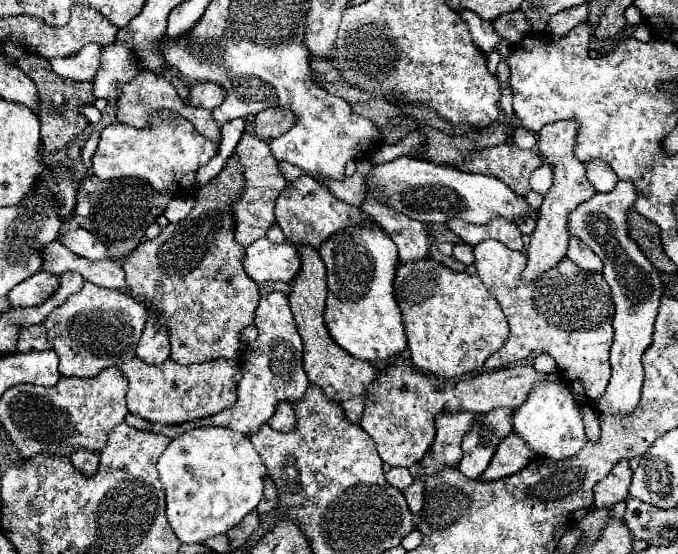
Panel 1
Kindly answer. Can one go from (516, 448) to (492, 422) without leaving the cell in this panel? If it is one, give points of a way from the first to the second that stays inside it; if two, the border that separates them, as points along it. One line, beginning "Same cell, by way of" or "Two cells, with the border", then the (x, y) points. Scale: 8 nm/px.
Two cells, with the border (480, 479), (481, 474), (485, 472), (487, 466), (491, 463), (498, 445), (514, 431)

